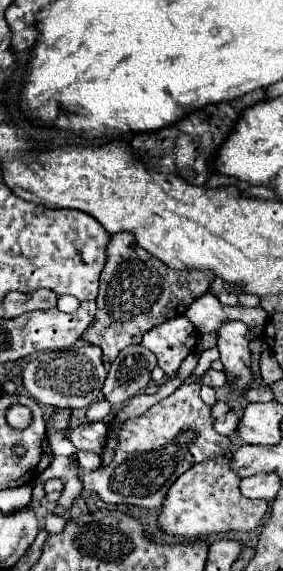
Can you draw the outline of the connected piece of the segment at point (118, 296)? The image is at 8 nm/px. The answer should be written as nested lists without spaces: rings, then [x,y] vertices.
[[[130,232],[112,234],[106,252],[110,256],[100,278],[100,292],[96,302],[98,310],[94,322],[82,336],[84,342],[102,348],[104,362],[112,362],[120,350],[128,346],[140,344],[142,336],[154,326],[182,316],[196,298],[210,290],[214,280],[214,276],[206,272],[170,270],[156,256],[146,252]]]

